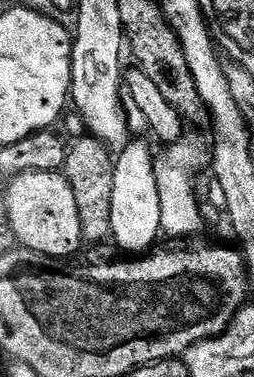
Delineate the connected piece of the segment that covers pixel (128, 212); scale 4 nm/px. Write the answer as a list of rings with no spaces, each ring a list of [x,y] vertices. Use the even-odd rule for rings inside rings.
[[[130,141],[117,152],[112,177],[112,229],[110,239],[122,253],[146,253],[163,234],[160,195],[156,189],[155,156],[142,143]]]

